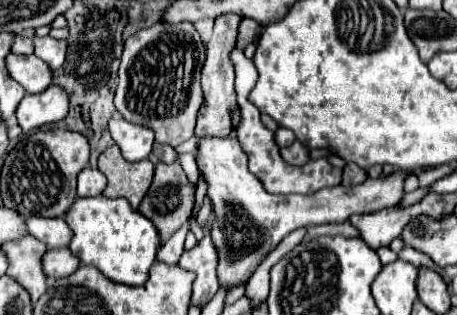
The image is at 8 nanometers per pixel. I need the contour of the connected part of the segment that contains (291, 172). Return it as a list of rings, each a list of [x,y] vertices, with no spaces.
[[[231,51],[231,61],[235,65],[235,73],[237,73],[237,79],[235,79],[235,91],[237,91],[237,103],[239,103],[239,113],[241,113],[241,121],[237,125],[237,139],[241,141],[243,149],[247,151],[249,155],[249,169],[253,175],[259,177],[259,181],[263,183],[263,187],[269,191],[269,193],[313,193],[313,191],[319,191],[323,187],[335,187],[341,183],[341,169],[337,167],[331,167],[327,159],[311,159],[307,165],[303,167],[293,167],[293,165],[287,165],[281,155],[279,155],[279,147],[277,143],[273,141],[273,131],[265,129],[261,119],[259,119],[259,109],[249,101],[249,93],[251,93],[251,87],[257,79],[257,71],[255,71],[255,65],[253,61],[249,61],[243,51]]]

